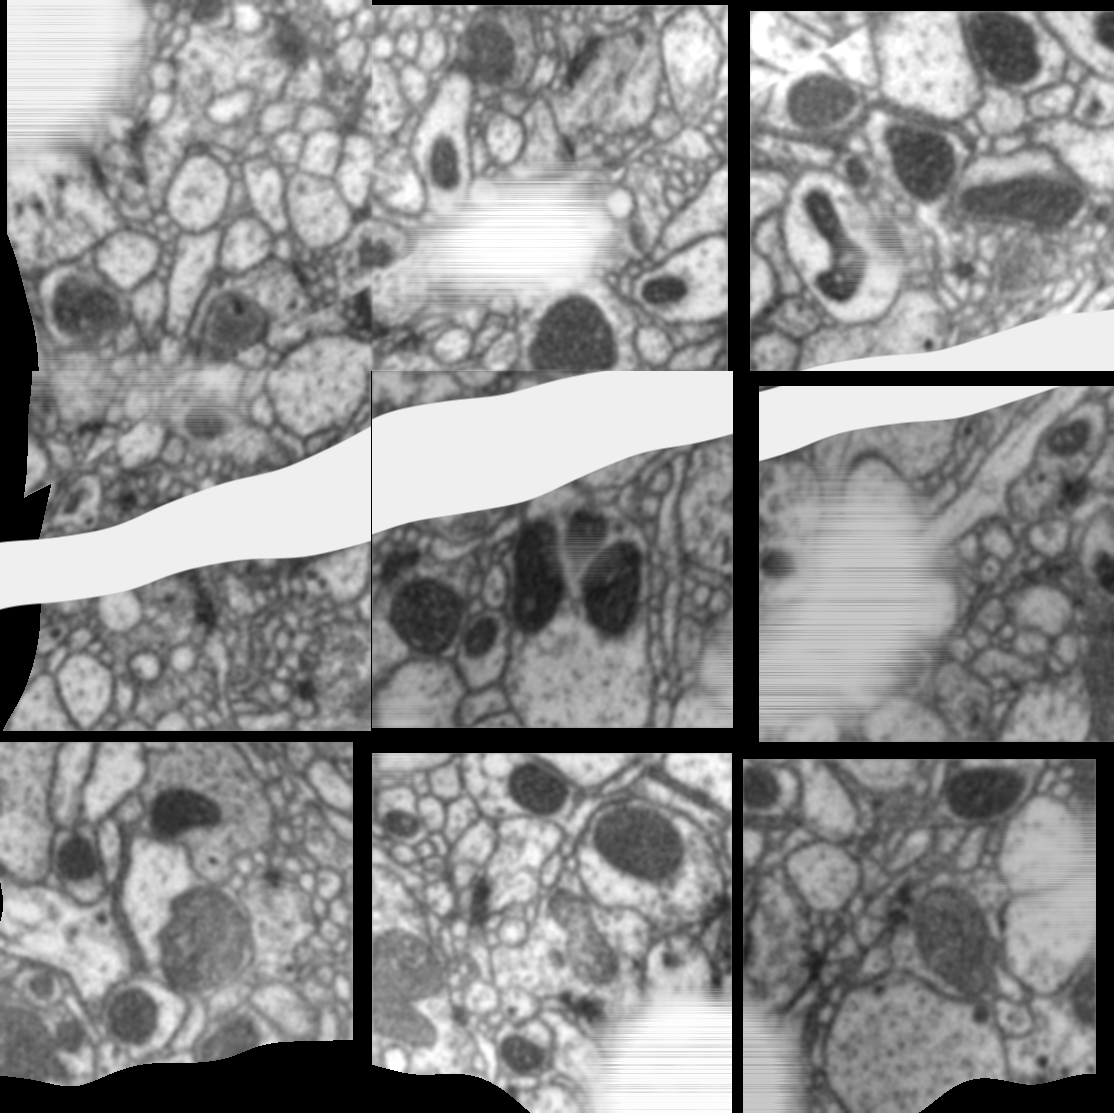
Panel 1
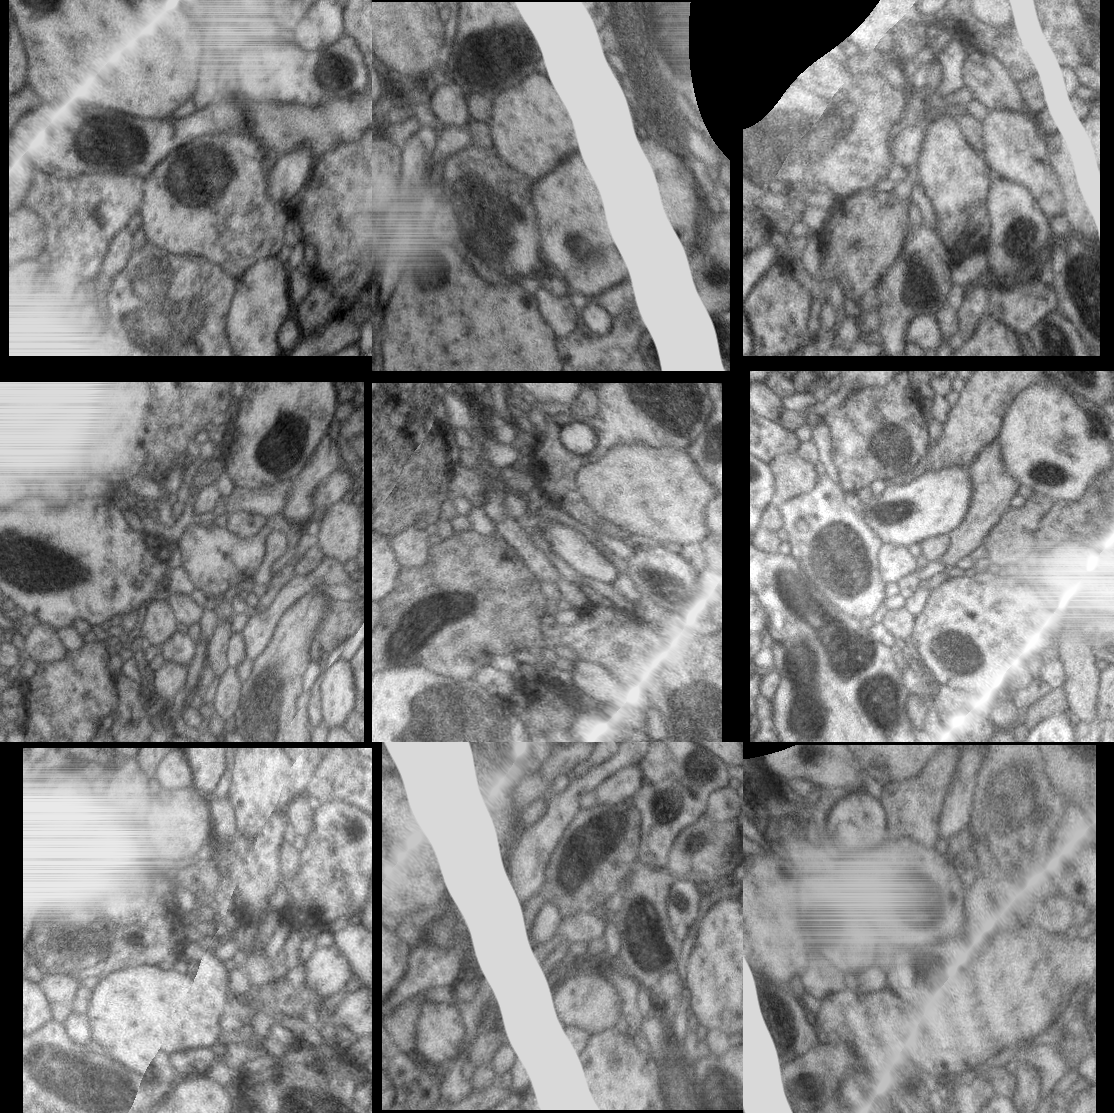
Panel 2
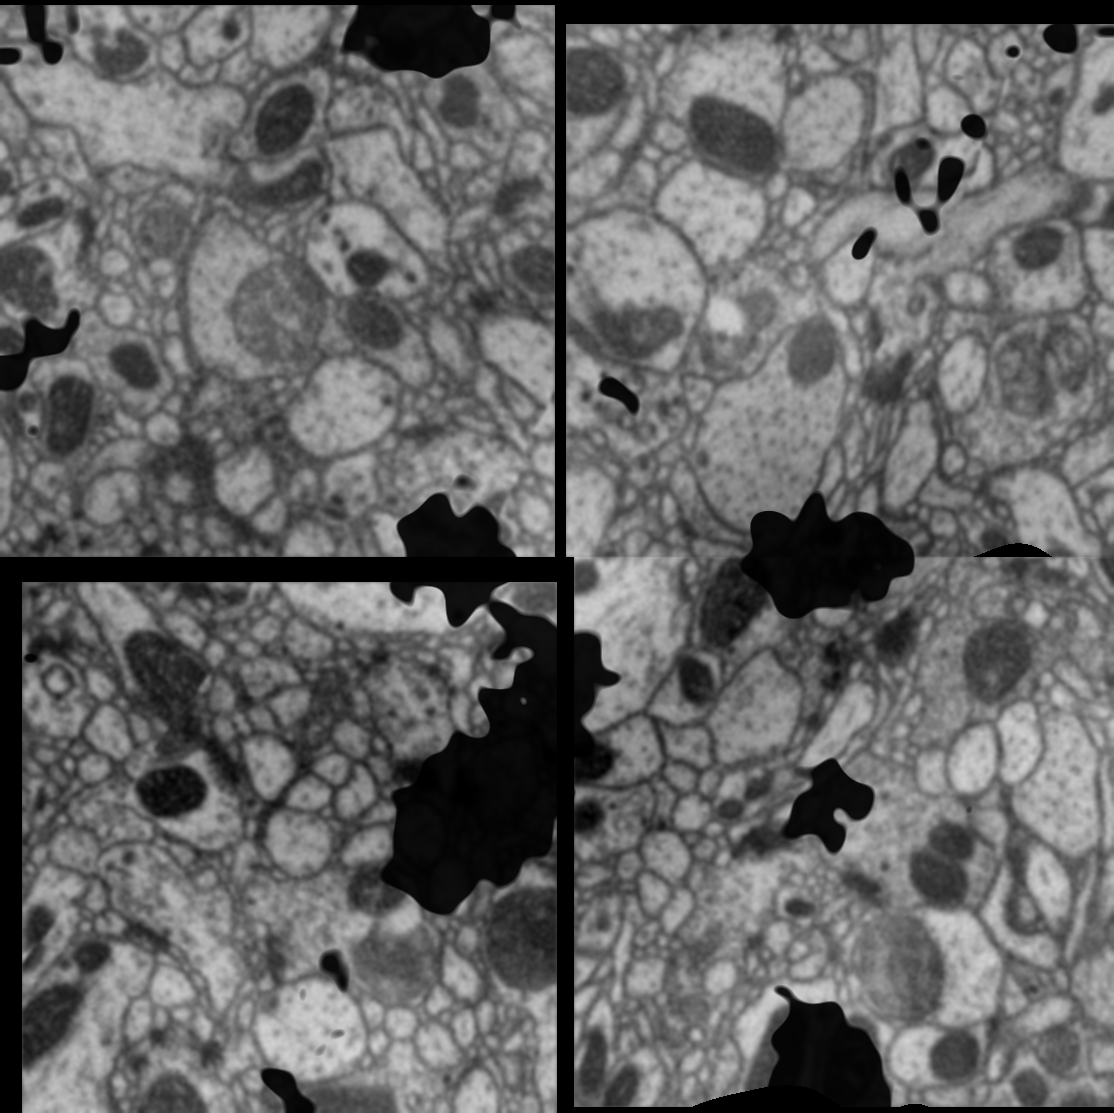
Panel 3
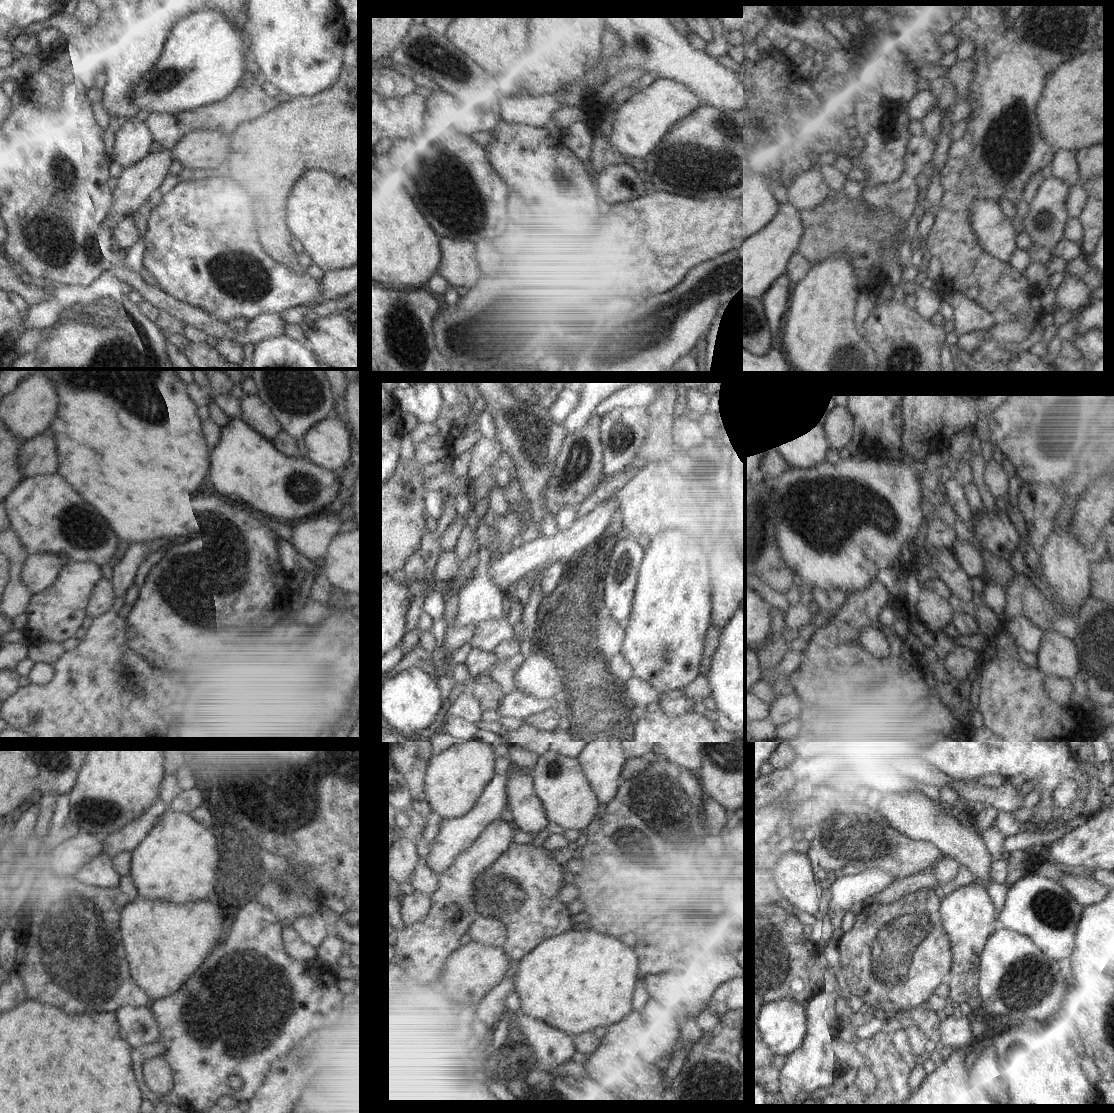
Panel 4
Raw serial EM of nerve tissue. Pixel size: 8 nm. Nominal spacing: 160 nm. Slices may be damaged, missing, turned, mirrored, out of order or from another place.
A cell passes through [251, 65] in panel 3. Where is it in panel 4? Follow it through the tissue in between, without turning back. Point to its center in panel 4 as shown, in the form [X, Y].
[459, 267]

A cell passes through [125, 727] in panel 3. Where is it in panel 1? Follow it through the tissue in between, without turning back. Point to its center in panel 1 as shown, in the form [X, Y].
[504, 136]

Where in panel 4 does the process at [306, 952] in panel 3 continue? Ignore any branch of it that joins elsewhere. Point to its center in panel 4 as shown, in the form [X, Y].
[521, 889]

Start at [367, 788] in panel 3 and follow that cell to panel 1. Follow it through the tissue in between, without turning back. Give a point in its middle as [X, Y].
[267, 186]

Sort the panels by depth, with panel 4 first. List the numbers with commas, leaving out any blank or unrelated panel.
4, 1, 2, 3

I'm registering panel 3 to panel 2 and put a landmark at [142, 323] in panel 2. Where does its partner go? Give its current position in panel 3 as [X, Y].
[1066, 377]

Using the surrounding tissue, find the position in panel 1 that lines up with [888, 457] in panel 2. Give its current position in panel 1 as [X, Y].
[632, 239]

